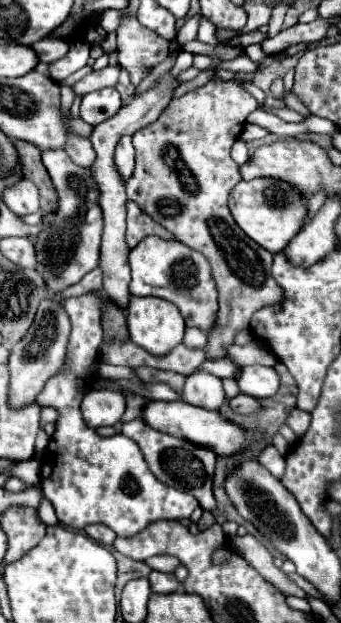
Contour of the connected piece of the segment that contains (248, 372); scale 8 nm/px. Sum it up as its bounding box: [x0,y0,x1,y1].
[239,365,279,399]

